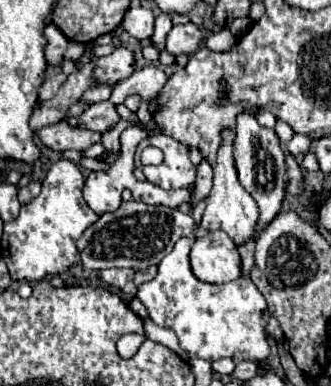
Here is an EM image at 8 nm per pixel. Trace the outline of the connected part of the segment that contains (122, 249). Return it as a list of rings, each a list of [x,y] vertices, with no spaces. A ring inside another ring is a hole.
[[[123,201],[113,213],[105,213],[87,227],[83,237],[77,241],[81,263],[87,269],[107,269],[107,267],[129,267],[135,271],[159,265],[161,259],[173,249],[181,237],[193,237],[195,221],[191,215],[179,209],[163,205],[147,205],[139,201]]]

